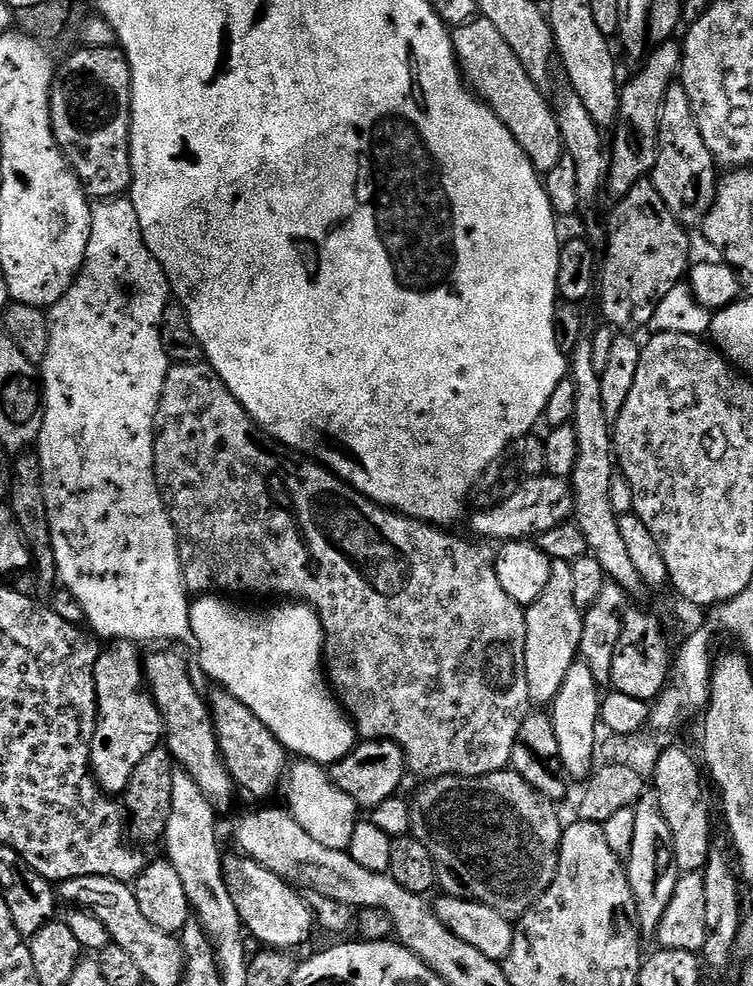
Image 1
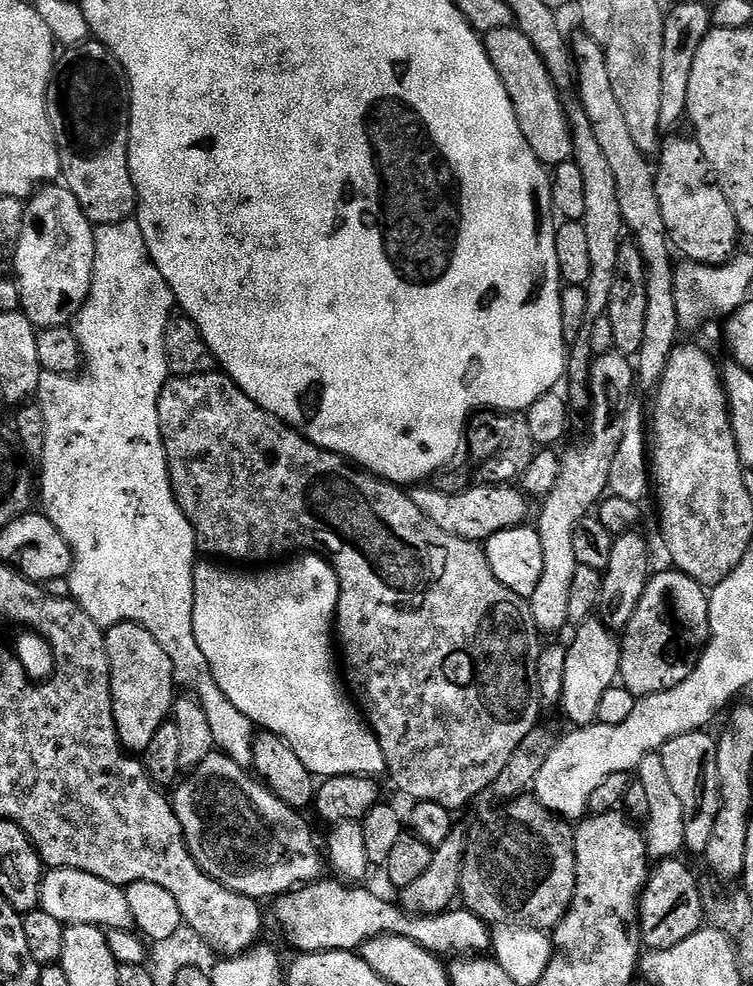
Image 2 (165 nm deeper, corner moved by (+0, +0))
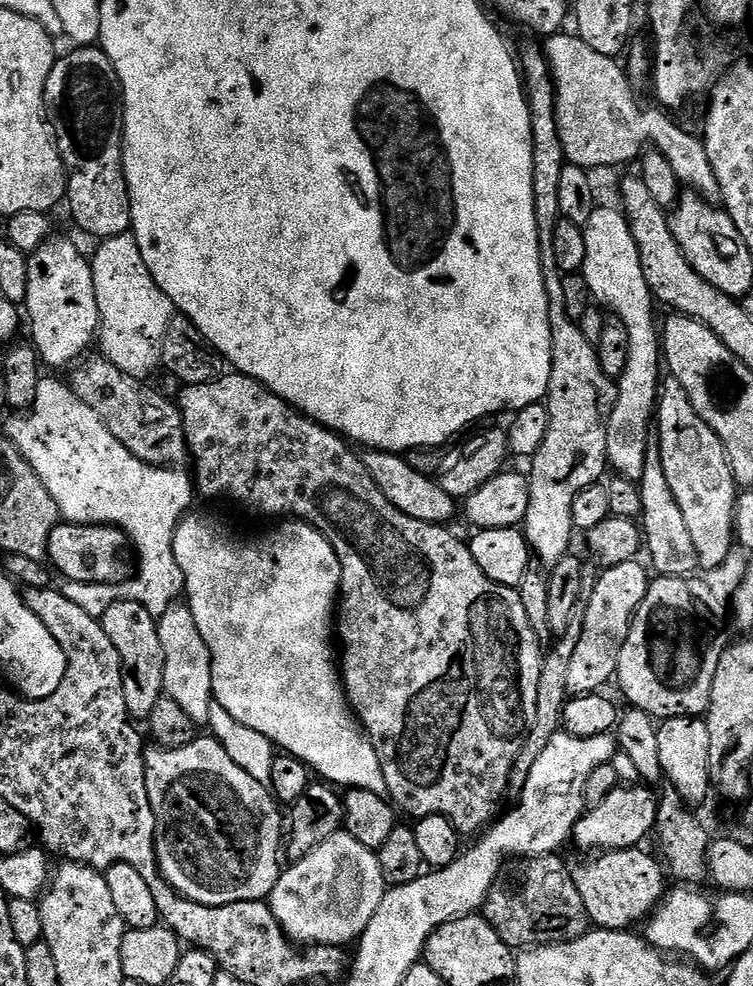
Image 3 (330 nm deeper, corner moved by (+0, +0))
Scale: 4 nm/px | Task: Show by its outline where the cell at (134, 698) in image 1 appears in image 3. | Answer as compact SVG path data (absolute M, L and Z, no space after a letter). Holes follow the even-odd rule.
M119 600L114 602L114 606L110 606L110 610L106 610L104 616L99 617L99 621L106 630L106 638L110 638L110 642L114 642L114 646L118 650L118 658L122 662L122 694L126 698L128 715L136 722L147 721L150 710L154 710L154 706L164 695L166 658L162 654L162 641L158 638L157 617L152 616L150 610L146 610L146 606L142 606L138 602Z

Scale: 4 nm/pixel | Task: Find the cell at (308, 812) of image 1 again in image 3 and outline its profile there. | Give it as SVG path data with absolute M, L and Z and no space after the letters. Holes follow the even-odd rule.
M341 830L326 838L322 846L310 850L306 858L289 863L281 871L270 907L284 933L297 945L348 946L359 941L366 926L370 926L370 918L374 918L385 891L379 855Z

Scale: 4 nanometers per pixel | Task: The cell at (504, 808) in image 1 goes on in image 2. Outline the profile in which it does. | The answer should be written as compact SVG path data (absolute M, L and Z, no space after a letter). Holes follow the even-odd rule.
M528 794L521 795L517 799L509 799L500 804L501 808L497 812L492 812L484 821L480 828L476 828L472 833L466 836L467 851L464 854L464 861L461 864L461 878L459 899L464 899L463 907L469 912L473 912L477 918L484 921L489 926L522 926L523 928L533 928L539 932L548 932L555 929L568 913L570 902L574 898L576 889L576 855L574 854L574 828L571 823L565 822L561 817L552 815L548 809L541 807L537 801Z

